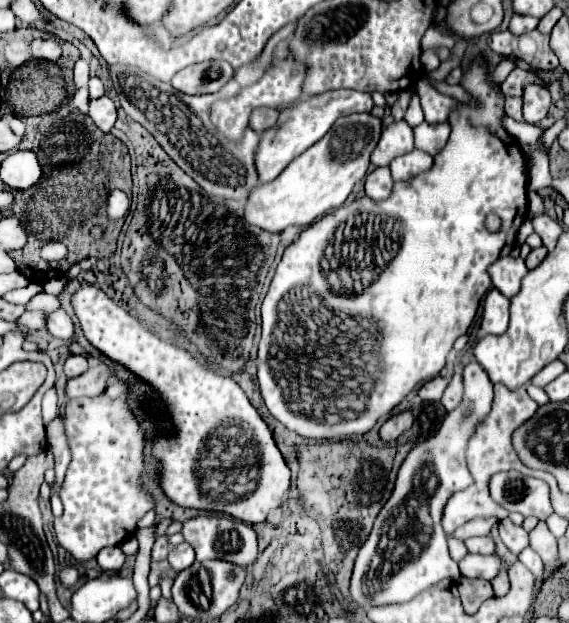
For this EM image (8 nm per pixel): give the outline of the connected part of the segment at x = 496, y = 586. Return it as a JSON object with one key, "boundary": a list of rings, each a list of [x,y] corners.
{"boundary":[[[500,572],[500,574],[496,574],[496,577],[491,580],[491,584],[496,596],[504,596],[504,594],[508,592],[508,588],[510,588],[510,582],[508,582],[508,576],[506,576],[506,572]]]}

